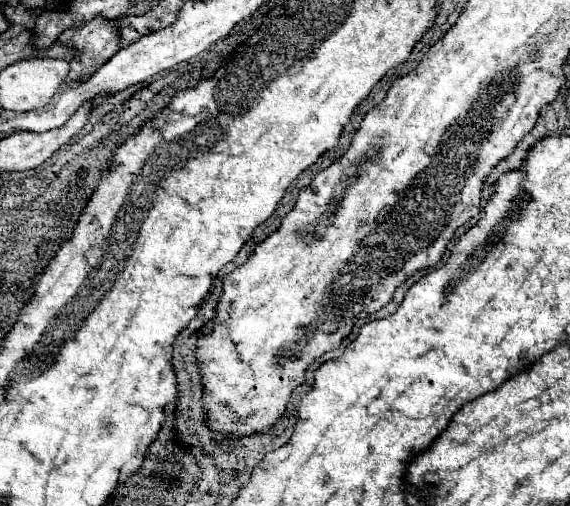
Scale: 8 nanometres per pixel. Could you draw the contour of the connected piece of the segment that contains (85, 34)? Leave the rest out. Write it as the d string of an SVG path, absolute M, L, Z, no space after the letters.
M92 18L58 38L62 44L70 44L80 50L78 58L70 62L72 68L66 78L68 86L74 86L78 78L88 78L94 70L98 70L98 66L102 66L102 62L106 62L106 58L122 48L118 42L118 22L120 20Z

